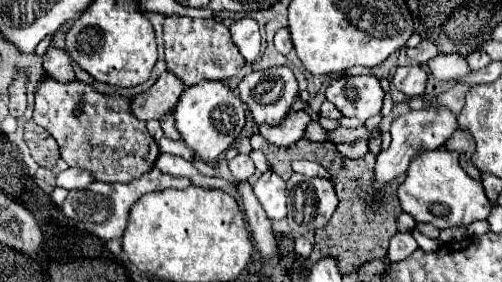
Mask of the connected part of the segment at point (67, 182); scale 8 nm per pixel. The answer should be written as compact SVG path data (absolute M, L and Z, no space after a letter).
M66 169L56 175L56 187L62 189L84 189L88 187L90 181L94 181L92 175L88 171L78 171L78 169Z

